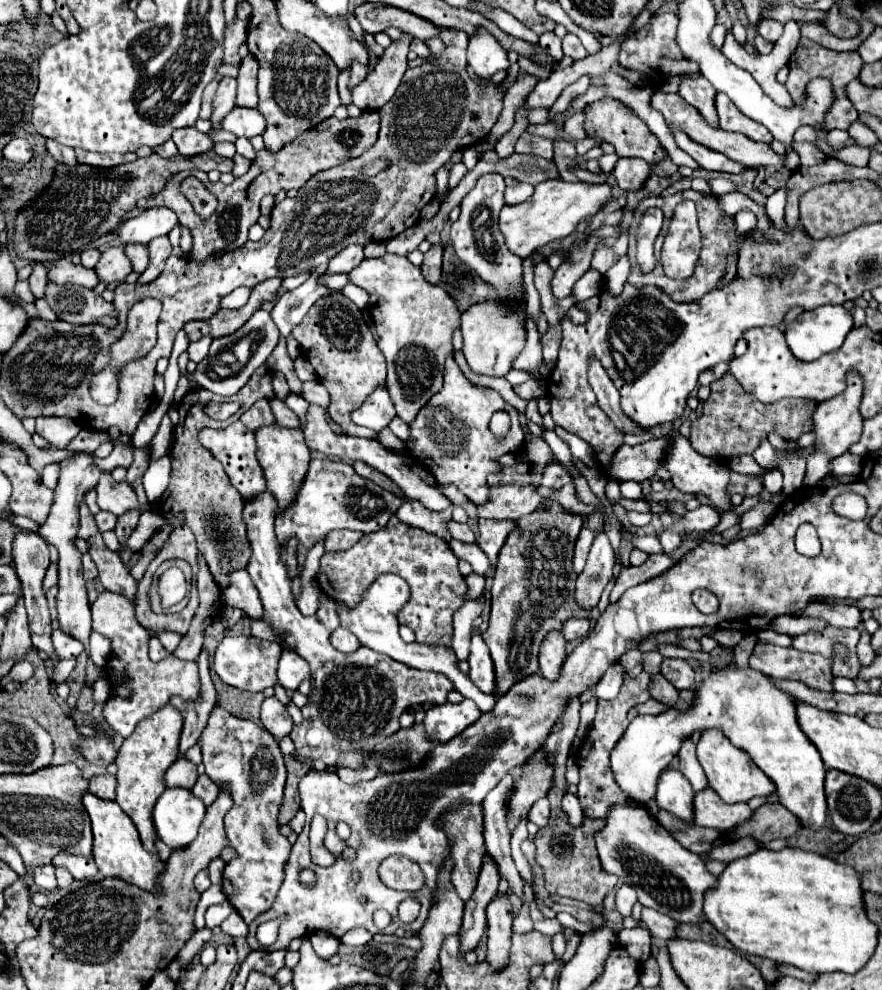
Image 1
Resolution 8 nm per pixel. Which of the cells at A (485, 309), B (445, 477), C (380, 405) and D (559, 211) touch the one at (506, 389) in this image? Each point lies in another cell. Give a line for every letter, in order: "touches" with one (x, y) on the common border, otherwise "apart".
A: touches (478, 373)
B: touches (484, 387)
C: apart
D: apart

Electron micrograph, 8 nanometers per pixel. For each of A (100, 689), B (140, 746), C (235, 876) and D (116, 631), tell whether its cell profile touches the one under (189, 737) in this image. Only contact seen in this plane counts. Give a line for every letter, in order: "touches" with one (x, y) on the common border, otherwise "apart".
A: apart
B: touches (181, 728)
C: touches (206, 722)
D: touches (202, 688)

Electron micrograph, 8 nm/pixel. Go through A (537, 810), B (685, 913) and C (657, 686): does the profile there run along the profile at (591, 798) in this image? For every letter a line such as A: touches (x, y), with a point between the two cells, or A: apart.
A: apart
B: touches (619, 803)
C: touches (648, 687)

